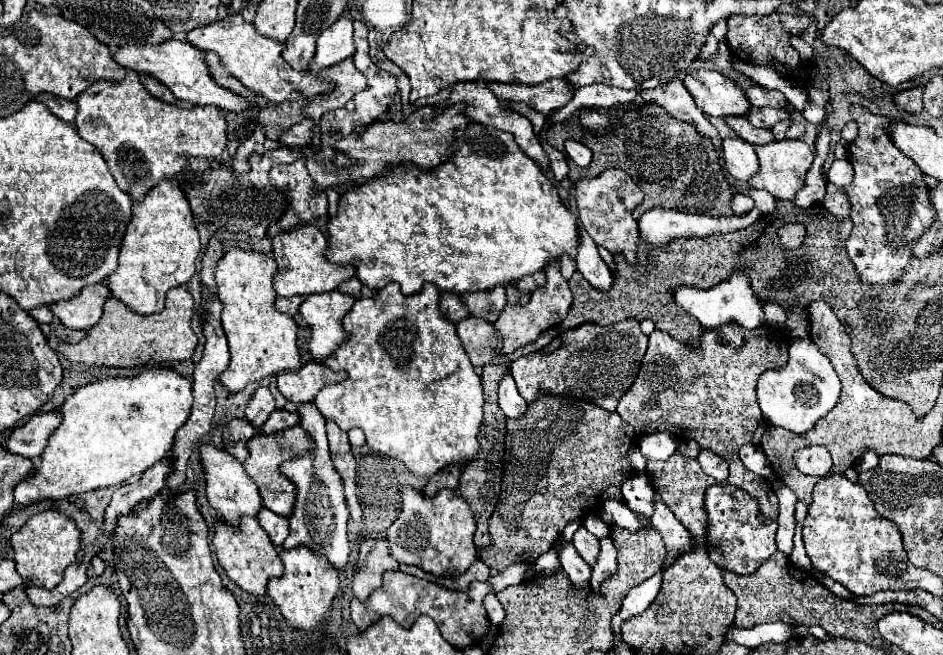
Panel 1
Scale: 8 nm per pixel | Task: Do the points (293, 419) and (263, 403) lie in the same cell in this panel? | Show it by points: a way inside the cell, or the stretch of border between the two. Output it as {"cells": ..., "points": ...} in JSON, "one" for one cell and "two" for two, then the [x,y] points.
{"cells":"two","points":[[257,428],[261,427],[268,420],[268,417],[270,417],[270,415],[277,409]]}

